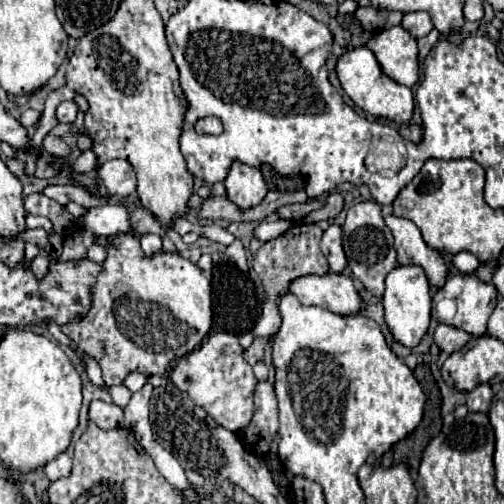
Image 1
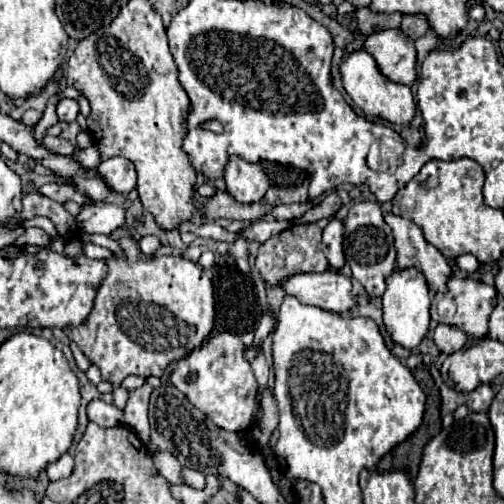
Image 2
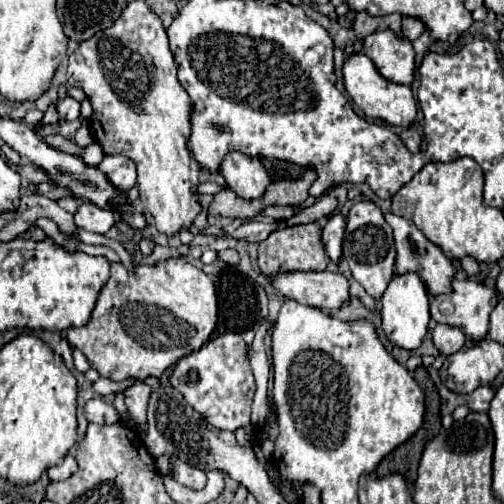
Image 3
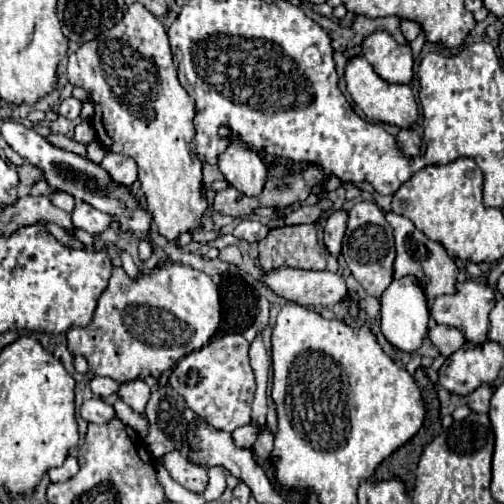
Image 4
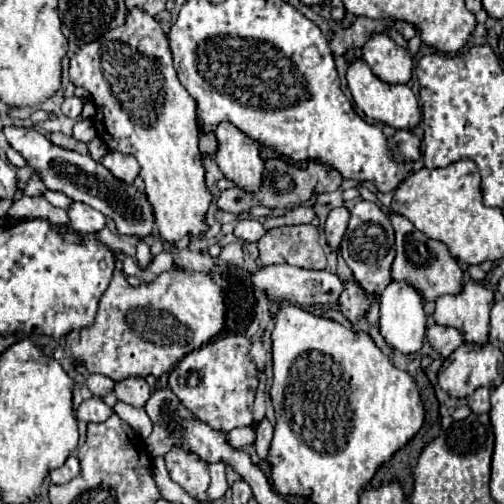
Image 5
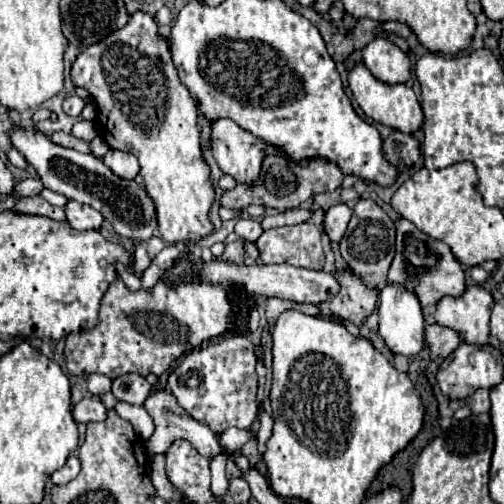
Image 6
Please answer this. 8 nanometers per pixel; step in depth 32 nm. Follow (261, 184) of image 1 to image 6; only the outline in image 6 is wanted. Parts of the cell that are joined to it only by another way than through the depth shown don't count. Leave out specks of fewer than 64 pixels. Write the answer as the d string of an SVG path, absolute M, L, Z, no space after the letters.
M232 120L212 124L212 152L220 170L238 184L256 184L264 160L266 144L244 132Z

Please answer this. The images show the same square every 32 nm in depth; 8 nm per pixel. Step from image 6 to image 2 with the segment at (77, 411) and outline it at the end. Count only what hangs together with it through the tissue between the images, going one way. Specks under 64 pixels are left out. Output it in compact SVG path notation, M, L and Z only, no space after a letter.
M92 400L88 404L88 420L96 422L100 428L114 428L124 424L124 412L118 410L114 404Z

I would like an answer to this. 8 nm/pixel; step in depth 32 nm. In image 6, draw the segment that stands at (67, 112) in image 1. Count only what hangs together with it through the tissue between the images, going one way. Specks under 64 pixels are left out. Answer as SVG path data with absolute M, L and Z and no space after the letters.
M68 96L68 98L64 100L62 108L64 108L64 112L66 112L68 116L76 118L76 116L80 116L80 112L82 112L84 104L86 104L86 102L84 102L82 98L78 98L78 96Z

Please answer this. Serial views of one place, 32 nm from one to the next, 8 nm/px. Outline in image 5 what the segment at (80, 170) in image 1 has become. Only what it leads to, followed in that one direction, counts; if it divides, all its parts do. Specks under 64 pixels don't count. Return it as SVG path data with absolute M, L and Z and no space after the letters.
M94 138L94 140L88 144L88 154L90 154L90 158L96 160L96 162L100 162L106 152L108 152L108 148L104 148L104 142L102 142L100 138Z

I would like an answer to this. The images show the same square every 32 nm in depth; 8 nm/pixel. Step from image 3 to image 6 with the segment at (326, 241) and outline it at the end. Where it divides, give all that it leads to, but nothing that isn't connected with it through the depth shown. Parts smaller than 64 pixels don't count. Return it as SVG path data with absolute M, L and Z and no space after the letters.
M338 204L338 206L332 206L328 212L326 212L326 218L324 218L324 232L326 236L330 238L330 242L338 244L346 232L346 226L350 222L350 216L352 216L352 210L346 206L346 204Z

